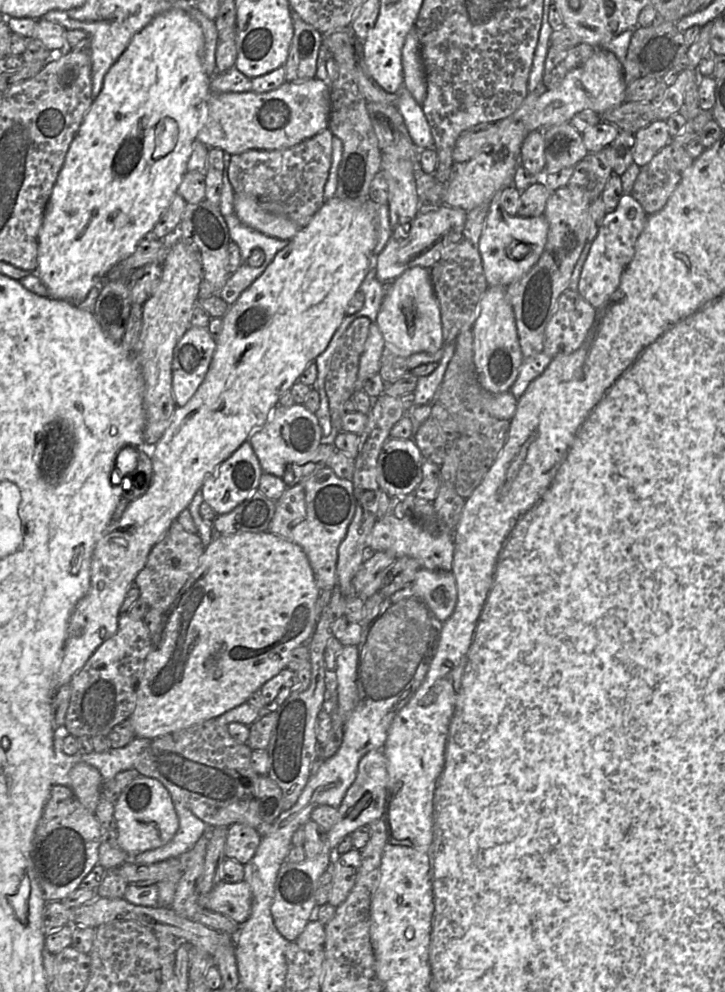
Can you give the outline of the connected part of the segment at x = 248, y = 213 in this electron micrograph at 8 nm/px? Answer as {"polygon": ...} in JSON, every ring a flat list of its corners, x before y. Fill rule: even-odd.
{"polygon":[[234,192,234,210,239,220,265,235,291,240,299,227,288,218,266,211,254,198]]}

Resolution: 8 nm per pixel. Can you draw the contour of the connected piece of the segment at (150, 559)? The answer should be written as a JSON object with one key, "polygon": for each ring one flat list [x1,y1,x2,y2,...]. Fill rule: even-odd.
{"polygon":[[176,520,151,548,144,566,134,579,140,597,149,608,167,613,177,598,180,590,200,564,206,547,196,533,187,532]]}

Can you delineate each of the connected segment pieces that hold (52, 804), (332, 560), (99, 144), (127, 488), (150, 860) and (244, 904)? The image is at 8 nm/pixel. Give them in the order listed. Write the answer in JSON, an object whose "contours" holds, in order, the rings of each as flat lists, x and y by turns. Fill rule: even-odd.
{"contours":[[[52,784,32,846,33,863,46,903,61,901,81,888,82,880,99,864,101,837,96,817,81,804,72,789]],[[325,467,304,477,295,486,287,487,275,503,275,513,267,531,301,547,320,591,333,590,337,584,339,546,355,514,352,481,337,477,330,467]],[[173,8,165,11,146,25,141,31,134,35,129,45,117,61,107,71,101,92,93,101,76,133,65,158,64,164,54,184,52,193,46,205,42,226,38,238,38,266,36,272,43,284,46,286,49,296,54,299,80,303,90,290,99,282,105,281,105,277,119,262,129,257,141,239,152,229,161,214,170,205,178,187,187,172,187,162,192,152,192,144,198,132,204,126,208,118,209,96,211,93,210,79,203,66,204,36,199,23,182,8],[173,120,177,124,177,142,171,152,163,157,155,159,156,127,161,122]],[[136,447,137,464,134,471,121,474,118,470,117,485,120,485,121,497,130,503,140,499,150,488,153,478,152,448]],[[174,802,174,806,179,820,179,828,174,837,167,844,142,852,129,860,139,865,154,864,176,858,194,847,208,826,181,802]],[[221,881,206,896,205,908,223,914,239,925,250,916,252,892,247,882,227,883]]]}

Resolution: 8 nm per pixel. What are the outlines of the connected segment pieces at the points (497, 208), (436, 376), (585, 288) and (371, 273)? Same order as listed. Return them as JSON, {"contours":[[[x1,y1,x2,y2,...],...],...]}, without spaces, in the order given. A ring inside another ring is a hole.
{"contours":[[[502,191,497,192,490,203,479,240,479,253,488,285,507,287,523,277,542,255,547,234,548,222,544,214,532,218,510,216,502,206]],[[456,343,445,344,443,356,437,368,429,375,418,377,417,385,414,390,415,406,432,404,437,402,437,393,444,378,448,364,456,351]],[[623,194,617,208,604,217,583,265,578,284,578,293,596,310,617,290,622,273,634,257,636,242,645,227,647,217,642,206,630,194],[631,209,636,211,634,219,627,216]],[[378,255,371,258,370,269,368,270,359,290,365,296,363,307,356,312,359,317,367,317,371,323,376,323,377,315,381,307,381,303,386,295,386,286,377,279,376,275,376,259]]]}

